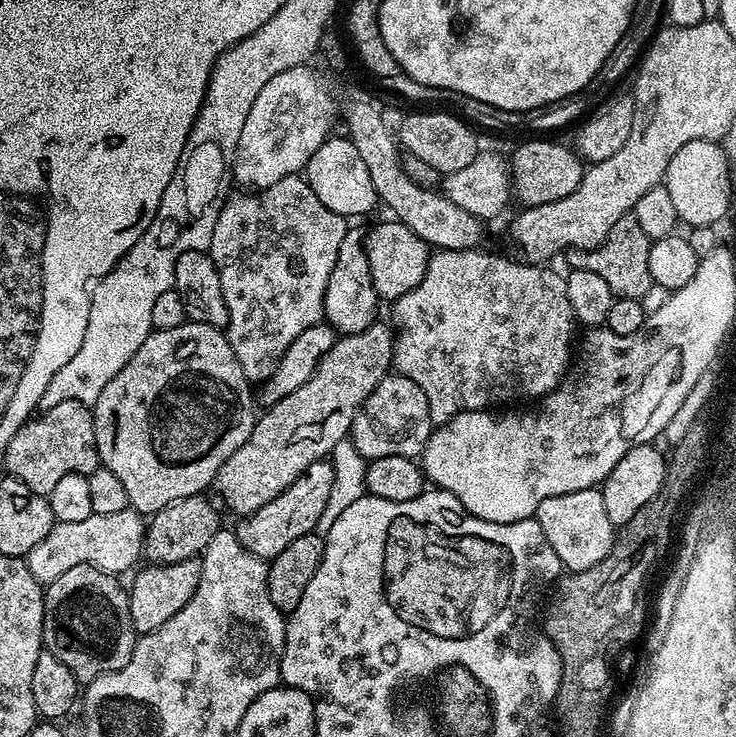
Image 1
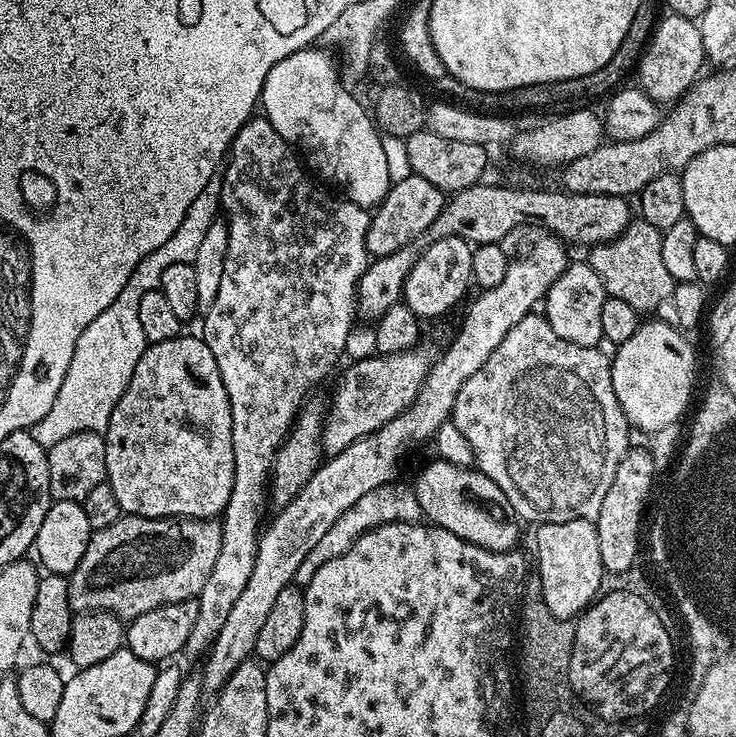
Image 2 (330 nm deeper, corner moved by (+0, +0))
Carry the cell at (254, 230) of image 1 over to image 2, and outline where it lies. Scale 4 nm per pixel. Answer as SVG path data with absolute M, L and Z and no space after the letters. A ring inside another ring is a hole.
M253 118L247 120L242 126L242 130L238 130L232 147L228 150L226 167L222 172L220 206L228 221L230 246L226 250L226 266L222 270L222 282L218 285L218 298L214 298L214 306L210 306L203 313L204 332L202 331L202 339L206 342L206 346L210 346L210 354L214 354L214 358L218 362L222 382L226 386L230 398L232 441L234 442L234 486L230 490L230 502L226 502L222 513L222 525L220 527L222 530L222 550L218 550L218 562L214 562L214 570L210 570L210 578L206 578L206 586L198 597L200 610L198 612L198 622L194 622L194 630L190 630L187 646L189 653L201 652L201 654L204 654L209 651L212 643L216 640L216 635L222 630L230 610L234 610L234 602L238 602L238 594L242 594L242 590L246 590L246 584L250 582L250 574L254 570L256 552L260 548L262 525L265 523L264 507L269 507L270 504L270 477L276 451L280 448L280 443L288 437L288 432L292 429L294 421L296 421L296 415L300 412L300 408L304 405L310 393L315 389L312 387L323 382L324 375L335 366L336 359L343 354L344 347L348 344L348 335L352 332L352 319L357 319L358 316L356 311L356 288L359 287L362 274L368 269L370 263L368 247L366 246L368 221L370 219L369 209L359 208L352 200L341 198L339 195L336 195L336 197L331 196L328 192L323 192L319 188L321 185L313 179L310 172L310 177L308 177L307 171L309 172L309 169L306 167L305 161L298 155L297 149L285 142L282 134L278 134L278 130L274 130L274 126L270 121L263 118Z

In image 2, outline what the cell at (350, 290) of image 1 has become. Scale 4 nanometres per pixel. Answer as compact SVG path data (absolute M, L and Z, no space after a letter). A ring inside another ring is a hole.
M408 176L402 181L393 183L389 188L386 198L371 213L368 221L368 234L366 246L369 257L394 254L394 250L402 250L410 242L414 242L423 232L426 232L444 209L446 194L438 190L438 186L426 182L421 176Z

